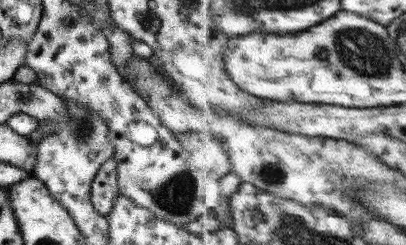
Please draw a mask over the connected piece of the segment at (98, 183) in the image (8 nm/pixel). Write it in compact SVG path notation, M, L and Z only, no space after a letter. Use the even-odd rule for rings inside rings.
M114 156L101 163L90 184L90 201L101 216L112 209L118 193L116 185L116 159Z

